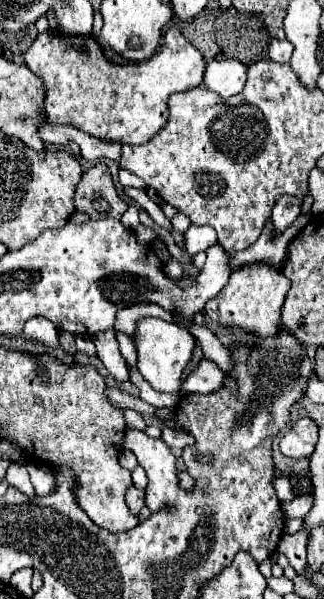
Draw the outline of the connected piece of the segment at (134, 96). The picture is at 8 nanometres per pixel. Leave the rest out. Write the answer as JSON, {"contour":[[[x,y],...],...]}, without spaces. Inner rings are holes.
{"contour":[[[177,28],[165,32],[161,50],[153,58],[135,64],[113,64],[93,36],[71,36],[57,30],[41,32],[23,58],[43,82],[43,104],[49,122],[71,124],[91,136],[125,144],[147,142],[163,128],[169,94],[199,86],[207,66],[201,50],[189,44]]]}

